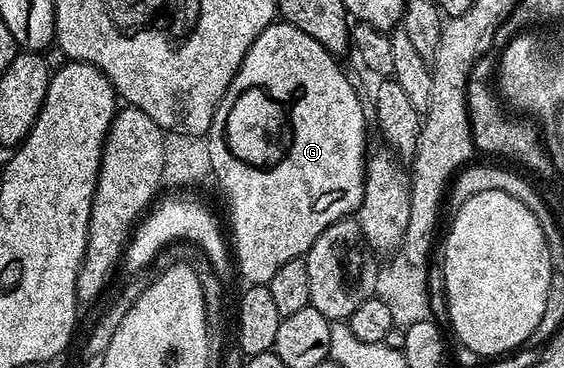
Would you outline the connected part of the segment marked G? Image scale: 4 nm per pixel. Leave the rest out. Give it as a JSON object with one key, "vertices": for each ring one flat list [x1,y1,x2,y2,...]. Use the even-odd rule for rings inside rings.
{"vertices":[[275,20,251,44,247,56,243,56,243,64,239,64,239,72,231,80,227,92,219,100,215,116,211,120,211,128,207,135,207,141,211,154,212,177,221,185,225,198,229,201,229,222,233,225,233,238,231,236,231,250,235,255,235,270,241,274,249,284,268,284,271,276,287,264,287,260,300,258,309,251,311,244,319,240,319,236,331,224,335,224,340,218,348,218,356,215,361,207,363,192,365,191,365,163,367,161,367,149,365,150,365,110,349,83,349,78,337,67,338,59,326,52,323,44,319,44,307,32,299,32,290,22]]}

